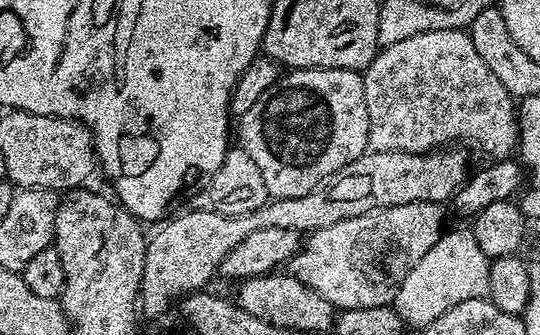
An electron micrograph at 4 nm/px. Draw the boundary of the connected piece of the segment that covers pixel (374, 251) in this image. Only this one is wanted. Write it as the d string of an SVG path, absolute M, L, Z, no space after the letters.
M438 201L401 203L397 207L377 207L373 211L365 211L365 215L353 215L353 219L341 219L337 223L329 223L329 227L313 229L291 257L289 272L301 283L313 287L313 291L325 295L325 299L329 299L329 303L339 311L391 305L414 262L420 261L425 251L429 251L429 247L436 245L443 236L443 209Z

